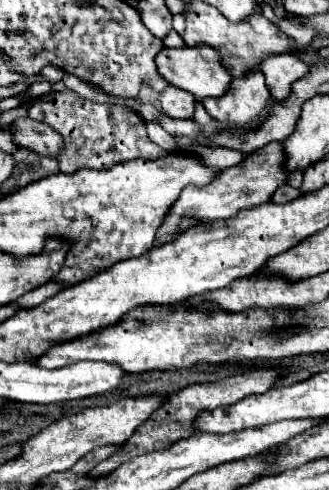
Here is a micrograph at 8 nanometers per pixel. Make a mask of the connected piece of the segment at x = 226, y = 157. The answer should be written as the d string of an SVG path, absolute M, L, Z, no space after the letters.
M195 143L193 149L195 149L195 155L199 155L203 159L203 163L207 163L209 167L227 169L227 167L239 165L245 159L245 153L233 151L233 149L215 149L215 151L211 151L209 147L203 147L199 143Z

